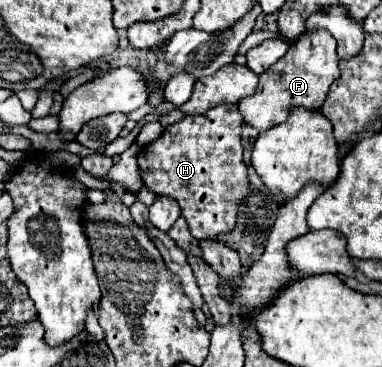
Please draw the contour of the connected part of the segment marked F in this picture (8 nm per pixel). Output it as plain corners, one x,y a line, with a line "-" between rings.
307,31
303,37
289,45
289,51
259,77
259,87
253,95
243,97
237,107
245,123
257,131
267,131
279,123
285,123
291,109
305,107
319,111
331,83
339,77
339,57
335,41
329,31

